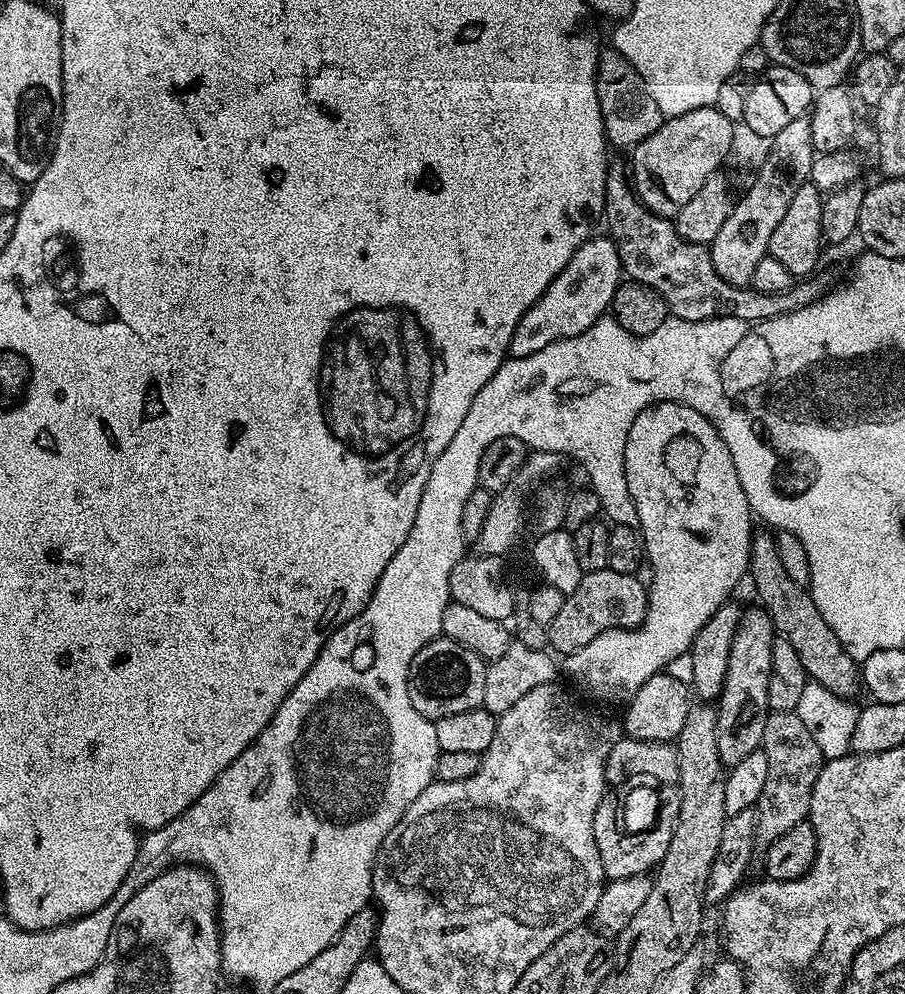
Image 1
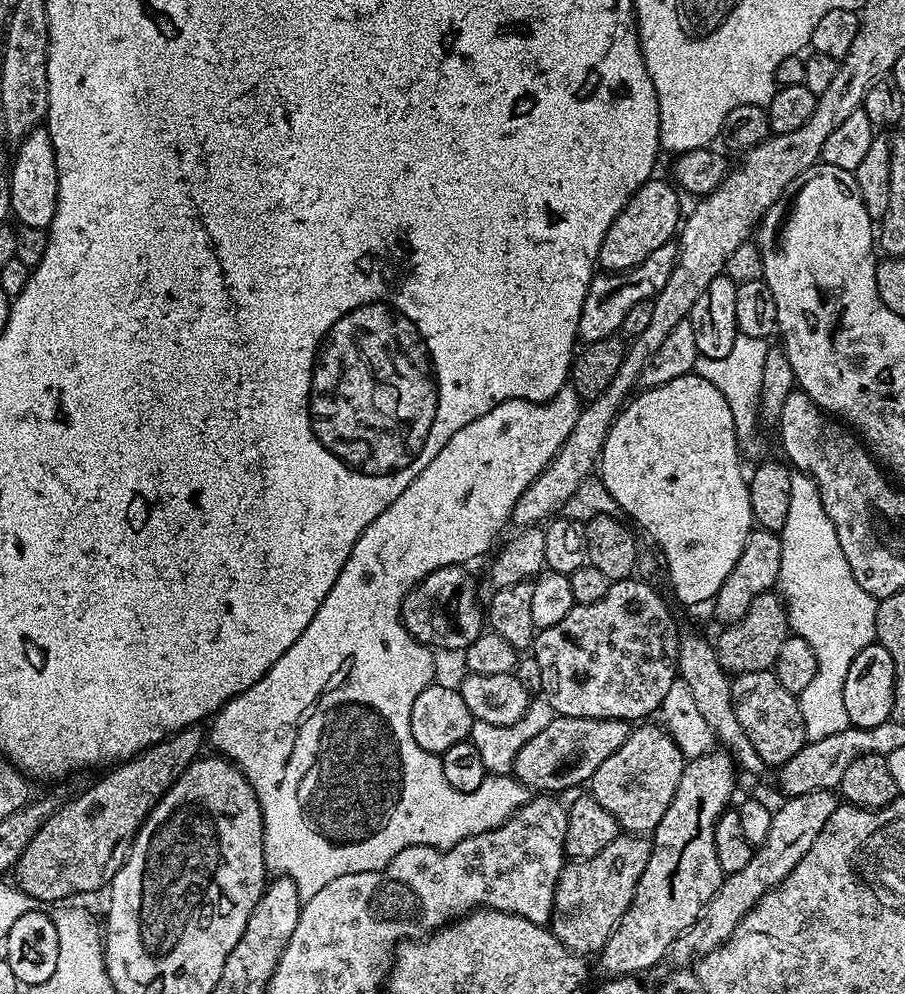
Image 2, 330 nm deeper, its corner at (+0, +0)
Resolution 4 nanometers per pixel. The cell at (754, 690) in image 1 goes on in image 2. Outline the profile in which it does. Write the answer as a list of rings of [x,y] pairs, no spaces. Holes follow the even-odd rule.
[[[711,750],[685,763],[678,790],[674,790],[674,798],[670,806],[666,806],[662,822],[658,822],[655,832],[651,833],[650,862],[646,862],[646,870],[638,886],[632,891],[630,906],[626,914],[622,914],[620,924],[612,931],[606,946],[598,954],[598,960],[608,971],[609,977],[641,974],[640,972],[646,971],[647,968],[654,967],[660,959],[663,961],[671,950],[672,943],[700,917],[701,910],[720,888],[720,881],[726,873],[718,866],[718,854],[714,848],[714,826],[729,807],[728,799],[736,788],[738,768],[727,751],[719,751]]]

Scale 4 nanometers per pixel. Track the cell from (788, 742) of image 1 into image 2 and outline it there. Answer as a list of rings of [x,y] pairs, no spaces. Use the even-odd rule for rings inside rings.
[[[775,671],[742,672],[731,681],[734,714],[742,724],[750,745],[758,752],[764,766],[779,766],[790,762],[805,744],[803,714],[799,709],[797,693],[786,690],[778,682]]]

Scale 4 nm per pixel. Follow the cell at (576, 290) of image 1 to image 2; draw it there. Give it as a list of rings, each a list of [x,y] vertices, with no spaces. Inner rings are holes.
[[[669,242],[658,246],[658,250],[654,250],[654,254],[650,254],[638,266],[628,268],[624,272],[601,271],[593,275],[590,286],[586,290],[586,302],[582,302],[582,310],[578,318],[579,339],[591,342],[617,335],[630,306],[643,300],[652,300],[662,290],[662,286],[670,282],[670,274],[676,265],[677,255],[677,245]]]

